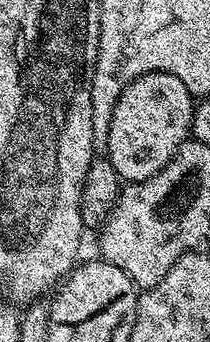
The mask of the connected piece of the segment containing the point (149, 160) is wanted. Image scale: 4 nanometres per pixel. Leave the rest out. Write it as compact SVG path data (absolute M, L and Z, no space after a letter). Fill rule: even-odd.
M162 70L140 74L134 82L127 82L113 108L107 140L103 144L104 149L109 149L107 157L119 178L126 183L142 182L163 169L171 160L173 153L181 147L181 143L186 141L194 105L194 95L190 94L183 80Z

